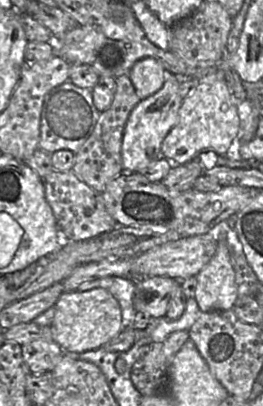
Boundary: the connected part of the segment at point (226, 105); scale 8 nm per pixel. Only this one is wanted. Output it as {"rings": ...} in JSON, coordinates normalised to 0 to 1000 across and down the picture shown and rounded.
{"rings":[[[840,170],[753,195],[753,207],[700,241],[673,300],[612,357],[612,384],[658,406],[707,404],[772,372],[871,382],[894,369],[916,323],[913,288]]]}

